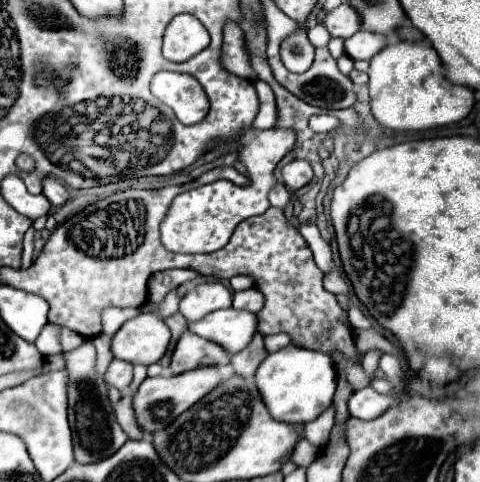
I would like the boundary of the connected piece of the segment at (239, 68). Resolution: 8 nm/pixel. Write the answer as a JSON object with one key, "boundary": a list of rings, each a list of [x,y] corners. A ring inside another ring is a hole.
{"boundary":[[[226,25],[224,29],[221,63],[228,72],[236,76],[244,79],[256,78],[246,49],[244,31],[238,25]]]}

